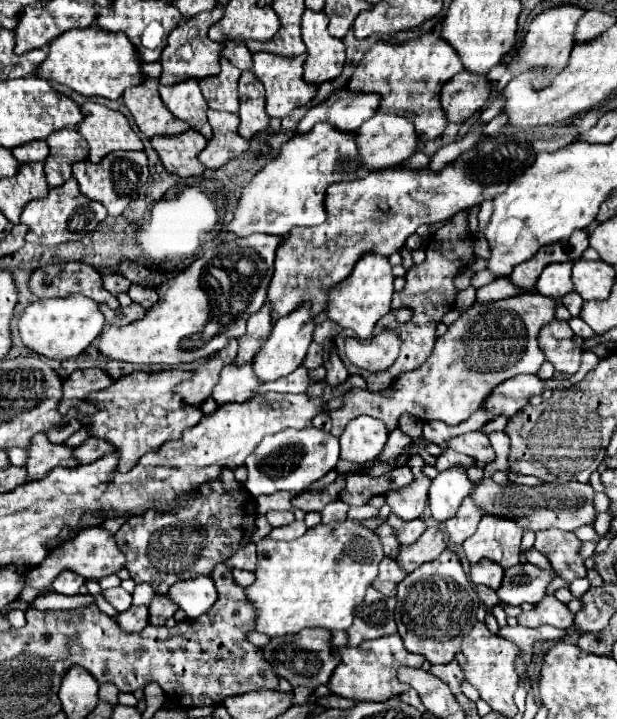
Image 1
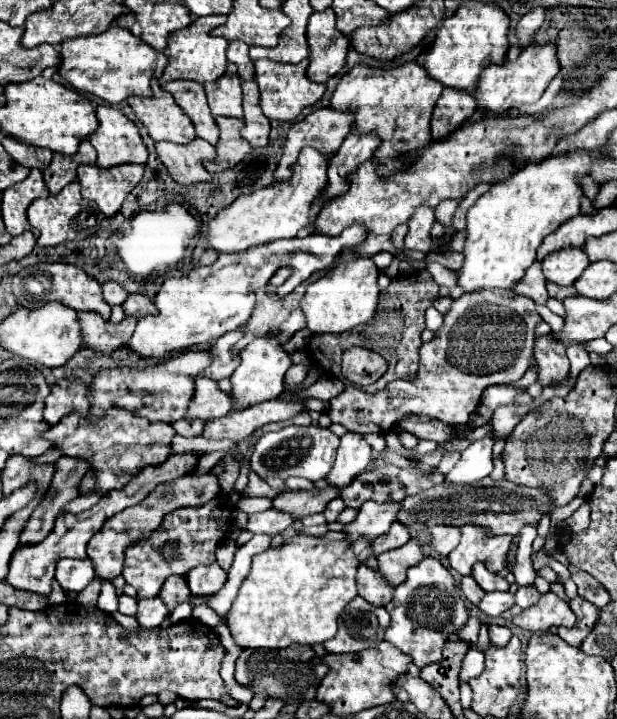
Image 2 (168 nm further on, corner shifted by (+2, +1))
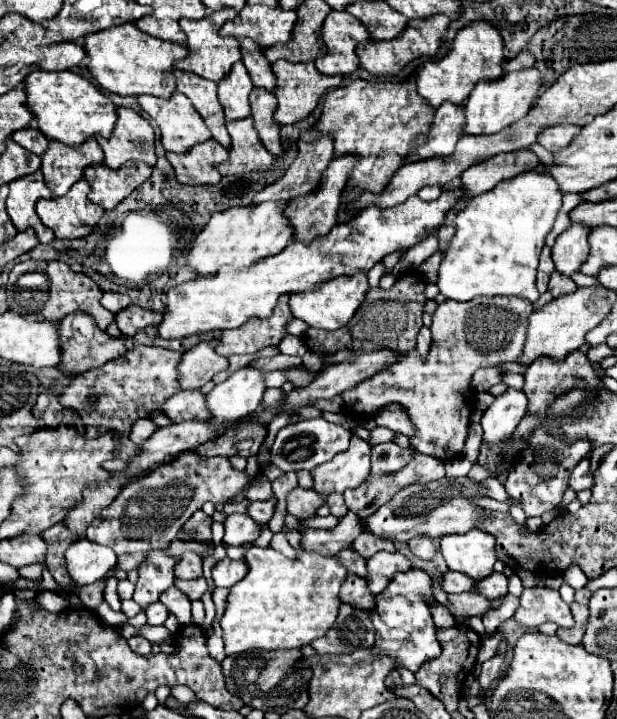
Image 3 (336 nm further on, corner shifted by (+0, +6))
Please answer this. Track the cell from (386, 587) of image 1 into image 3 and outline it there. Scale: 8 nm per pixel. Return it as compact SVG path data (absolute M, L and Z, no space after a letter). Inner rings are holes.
M348 575L348 579L342 583L342 589L340 589L340 595L338 599L342 603L348 603L348 605L354 605L356 609L366 609L370 611L374 607L374 595L368 591L368 585L366 585L366 579L362 577L356 577L356 575Z

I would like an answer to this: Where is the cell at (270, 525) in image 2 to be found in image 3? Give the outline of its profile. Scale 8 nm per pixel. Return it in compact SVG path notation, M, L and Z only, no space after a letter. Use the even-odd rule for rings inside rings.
M228 515L224 521L226 545L250 545L260 535L260 525L250 515Z

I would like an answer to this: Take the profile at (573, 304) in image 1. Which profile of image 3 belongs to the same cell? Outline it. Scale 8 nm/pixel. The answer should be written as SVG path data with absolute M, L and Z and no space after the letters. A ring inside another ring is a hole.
M554 271L554 273L550 275L548 291L552 293L554 299L556 299L556 297L562 297L562 295L566 295L566 293L572 293L574 289L576 289L576 283L574 283L570 277L566 277L566 275L558 273L558 271Z

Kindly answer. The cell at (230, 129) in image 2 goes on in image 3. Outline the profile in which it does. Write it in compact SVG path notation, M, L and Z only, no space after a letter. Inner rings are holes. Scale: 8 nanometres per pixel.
M252 117L230 121L228 133L232 137L230 159L218 165L222 175L242 175L250 171L270 171L274 155L266 151L252 125Z

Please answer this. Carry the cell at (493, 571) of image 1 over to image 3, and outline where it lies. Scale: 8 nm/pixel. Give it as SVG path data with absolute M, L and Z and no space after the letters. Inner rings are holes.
M492 573L490 577L478 581L476 587L478 587L478 591L480 591L482 597L494 601L494 599L500 599L500 597L504 597L508 593L506 583L508 583L508 579L502 573Z

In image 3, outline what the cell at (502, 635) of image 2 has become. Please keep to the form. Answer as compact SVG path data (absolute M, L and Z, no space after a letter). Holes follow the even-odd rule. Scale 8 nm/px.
M498 633L494 637L490 637L490 639L484 639L482 647L480 647L480 653L478 653L478 663L484 663L484 661L492 659L498 645L500 645L500 635Z

